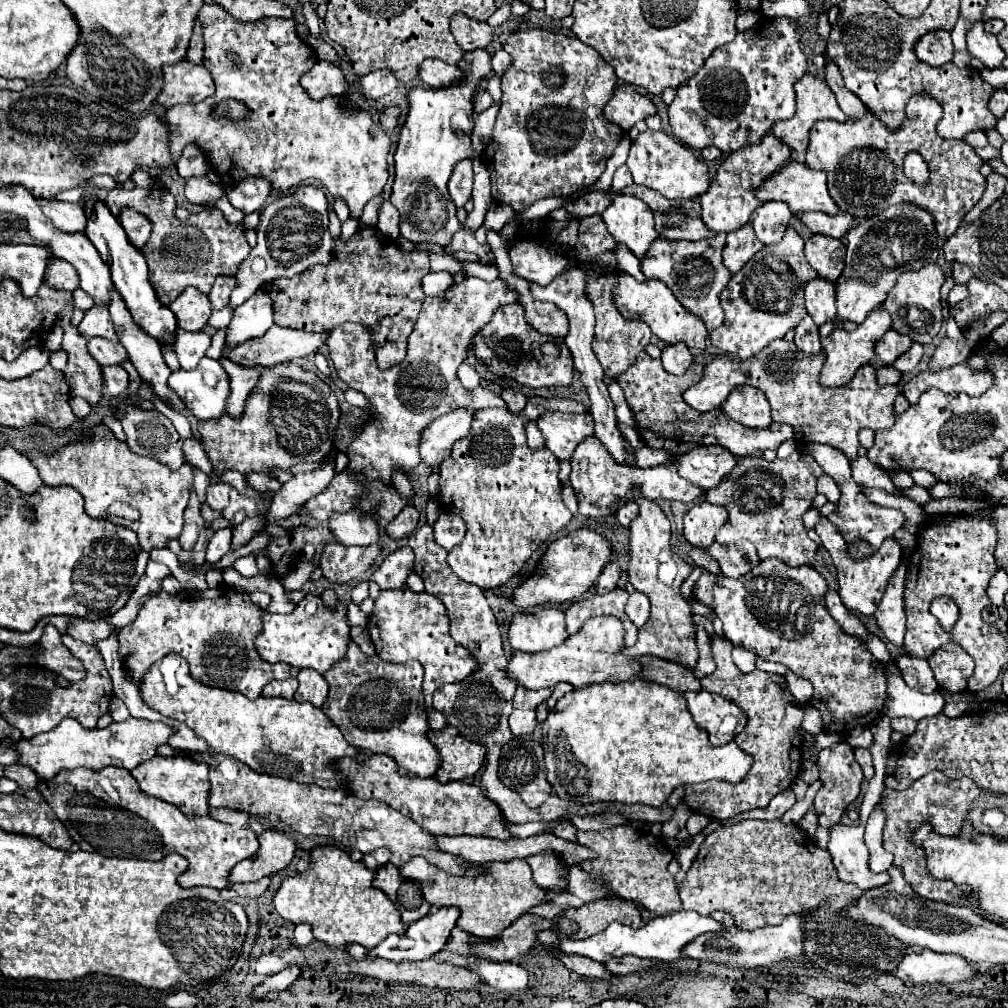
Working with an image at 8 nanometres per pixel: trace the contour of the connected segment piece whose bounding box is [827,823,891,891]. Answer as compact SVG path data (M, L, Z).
M841 825L829 831L831 841L827 845L833 855L835 869L839 879L845 883L855 883L859 889L867 891L873 887L881 887L891 881L887 873L871 873L867 865L867 847L863 843L863 825L849 827Z

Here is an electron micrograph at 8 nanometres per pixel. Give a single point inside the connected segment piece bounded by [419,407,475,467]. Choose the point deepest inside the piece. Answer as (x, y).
(438, 440)

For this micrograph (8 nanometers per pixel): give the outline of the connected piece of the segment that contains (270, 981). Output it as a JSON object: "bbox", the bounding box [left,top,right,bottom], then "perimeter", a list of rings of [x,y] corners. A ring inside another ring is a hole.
{"bbox":[253,965,299,999],"perimeter":[[[291,965],[283,971],[279,971],[277,975],[273,977],[267,977],[265,983],[261,983],[259,987],[255,987],[255,993],[253,993],[253,999],[263,999],[263,995],[267,995],[269,991],[283,991],[287,989],[297,977],[299,977],[299,967],[297,965]]]}

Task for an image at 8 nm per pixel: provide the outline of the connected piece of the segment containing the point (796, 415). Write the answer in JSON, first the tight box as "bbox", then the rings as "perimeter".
{"bbox":[683,339,899,461],"perimeter":[[[777,339],[751,359],[731,359],[727,355],[713,359],[705,365],[703,379],[683,393],[687,405],[697,411],[711,411],[719,407],[727,395],[741,387],[757,387],[765,393],[773,421],[787,423],[793,427],[795,441],[803,443],[829,443],[845,453],[849,461],[857,459],[857,435],[863,427],[873,431],[889,429],[895,423],[893,401],[899,395],[897,385],[879,385],[875,367],[871,363],[859,367],[857,375],[843,387],[825,389],[819,383],[819,371],[825,362],[823,351],[817,355],[805,355],[795,347],[793,341]]]}

